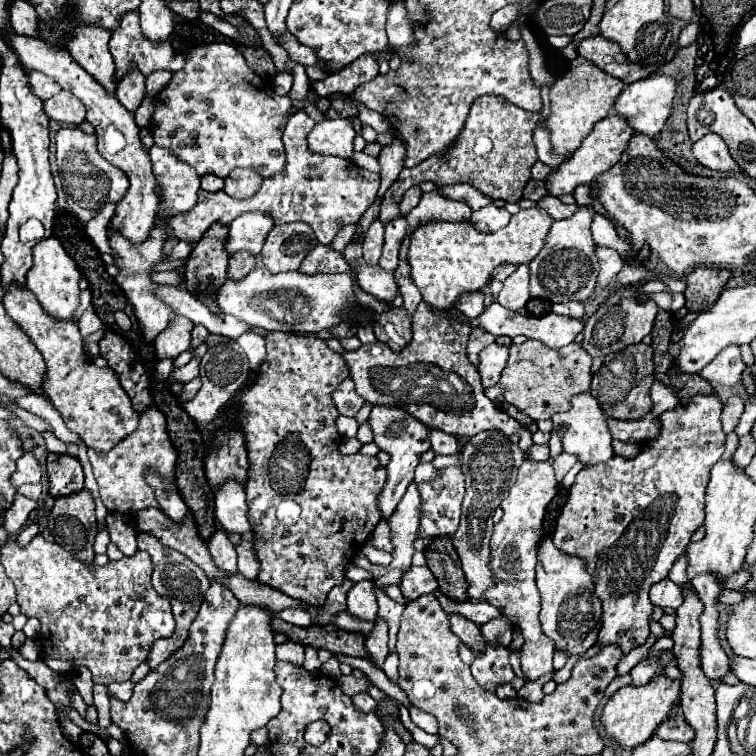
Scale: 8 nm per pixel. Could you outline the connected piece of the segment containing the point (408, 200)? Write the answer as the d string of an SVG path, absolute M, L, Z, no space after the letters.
M411 187L405 195L403 195L403 201L401 201L401 215L407 215L421 199L421 187Z

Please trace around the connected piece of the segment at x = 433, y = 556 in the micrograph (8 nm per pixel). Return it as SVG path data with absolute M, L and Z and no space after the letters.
M433 537L433 543L423 551L427 557L427 567L439 581L441 593L455 601L467 599L467 581L463 577L461 561L455 553L451 537Z

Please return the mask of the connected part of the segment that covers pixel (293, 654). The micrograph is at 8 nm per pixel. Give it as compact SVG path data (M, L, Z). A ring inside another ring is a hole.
M285 641L277 645L277 659L279 661L289 661L293 665L303 665L303 645L295 641Z

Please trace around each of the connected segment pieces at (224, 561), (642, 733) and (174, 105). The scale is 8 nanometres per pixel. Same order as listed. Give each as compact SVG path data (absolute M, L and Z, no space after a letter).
M217 527L215 535L209 541L209 551L215 559L215 565L225 569L227 573L235 573L237 571L237 553L233 543L229 541L229 535L223 527Z
M667 675L655 677L653 681L649 681L647 685L641 685L641 687L627 685L623 689L619 689L603 707L601 725L607 733L607 737L613 741L613 745L617 745L621 749L635 749L651 737L651 733L657 729L657 725L663 719L667 719L667 713L669 713L671 705L677 703L677 699L679 699L679 681L669 679Z
M207 43L187 51L185 67L175 71L169 85L157 93L153 99L155 113L151 119L151 133L157 147L171 149L175 157L189 163L199 175L213 173L217 177L227 177L235 167L247 167L263 177L271 177L283 171L287 163L287 153L283 149L283 129L293 111L293 101L289 95L277 95L273 85L263 77L253 73L241 51L233 43Z

